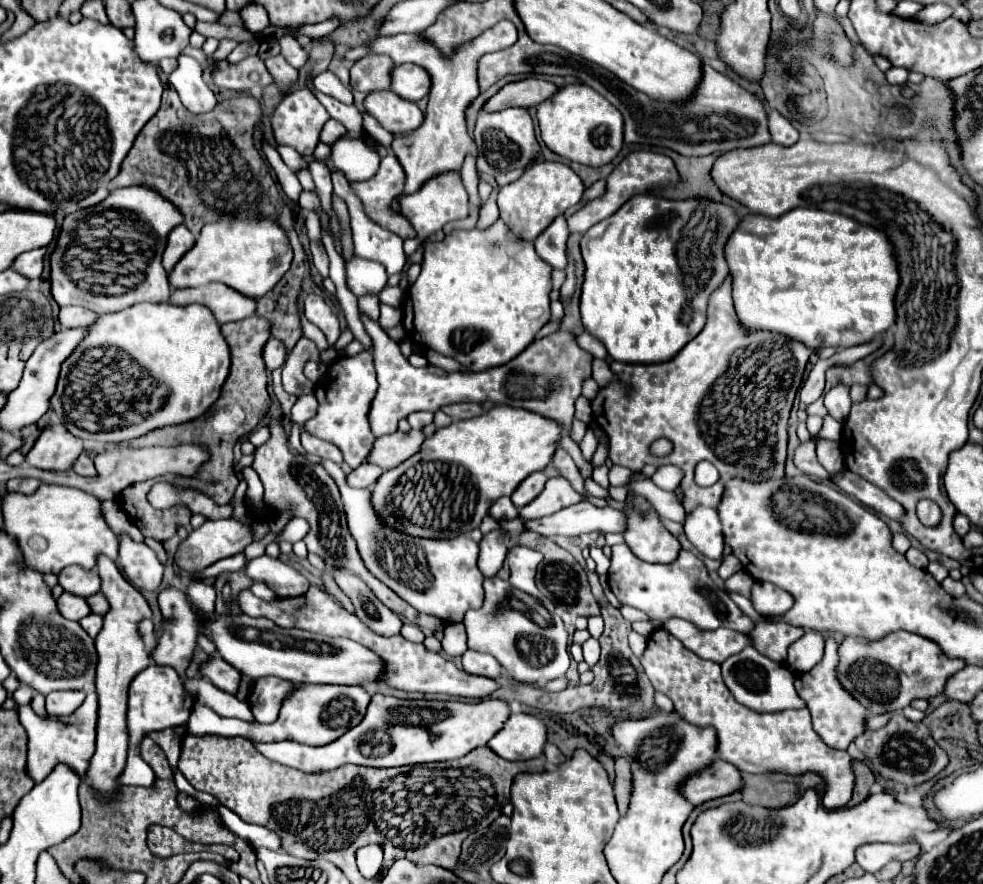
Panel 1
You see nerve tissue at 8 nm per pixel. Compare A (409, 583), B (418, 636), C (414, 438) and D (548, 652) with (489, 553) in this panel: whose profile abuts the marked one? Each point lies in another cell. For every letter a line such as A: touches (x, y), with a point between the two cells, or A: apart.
A: touches (477, 561)
B: apart
C: apart
D: touches (507, 553)

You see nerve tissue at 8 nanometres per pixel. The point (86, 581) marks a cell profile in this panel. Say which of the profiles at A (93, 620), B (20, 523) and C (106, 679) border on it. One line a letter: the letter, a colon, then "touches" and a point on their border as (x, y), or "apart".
A: apart
B: touches (76, 565)
C: touches (99, 578)

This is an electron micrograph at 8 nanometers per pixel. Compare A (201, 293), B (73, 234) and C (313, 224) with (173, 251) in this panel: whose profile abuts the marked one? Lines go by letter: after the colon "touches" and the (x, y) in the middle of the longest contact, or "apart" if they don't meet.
A: apart
B: touches (165, 247)
C: apart

